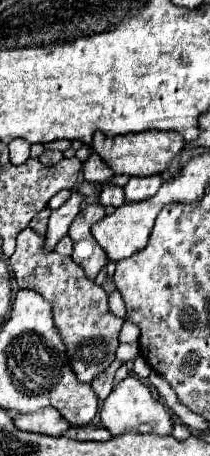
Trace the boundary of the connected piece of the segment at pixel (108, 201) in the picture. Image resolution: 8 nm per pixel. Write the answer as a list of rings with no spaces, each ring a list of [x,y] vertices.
[[[104,186],[100,192],[100,204],[102,206],[122,206],[124,204],[124,190],[120,186]]]

